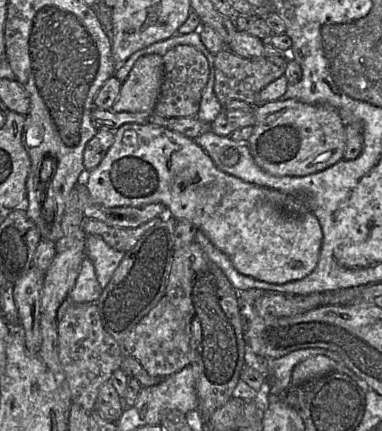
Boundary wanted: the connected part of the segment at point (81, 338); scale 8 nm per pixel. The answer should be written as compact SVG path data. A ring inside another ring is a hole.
M72 302L64 316L57 324L50 318L41 317L41 345L38 350L40 359L53 374L59 393L67 407L72 403L80 405L91 414L95 408L96 398L103 383L110 381L114 371L121 369L123 354L117 341L104 329L96 302Z

